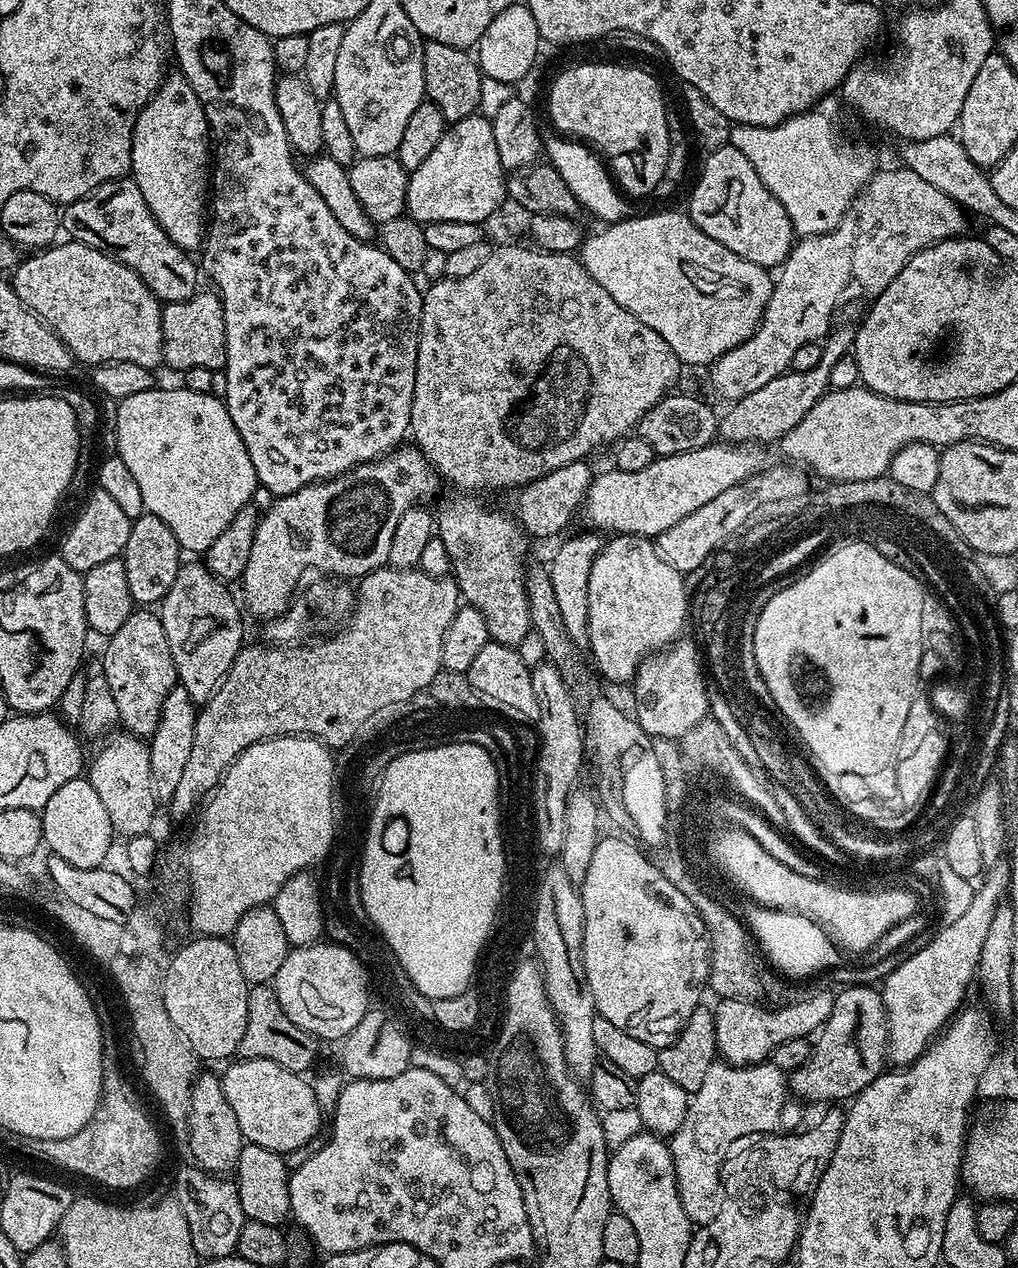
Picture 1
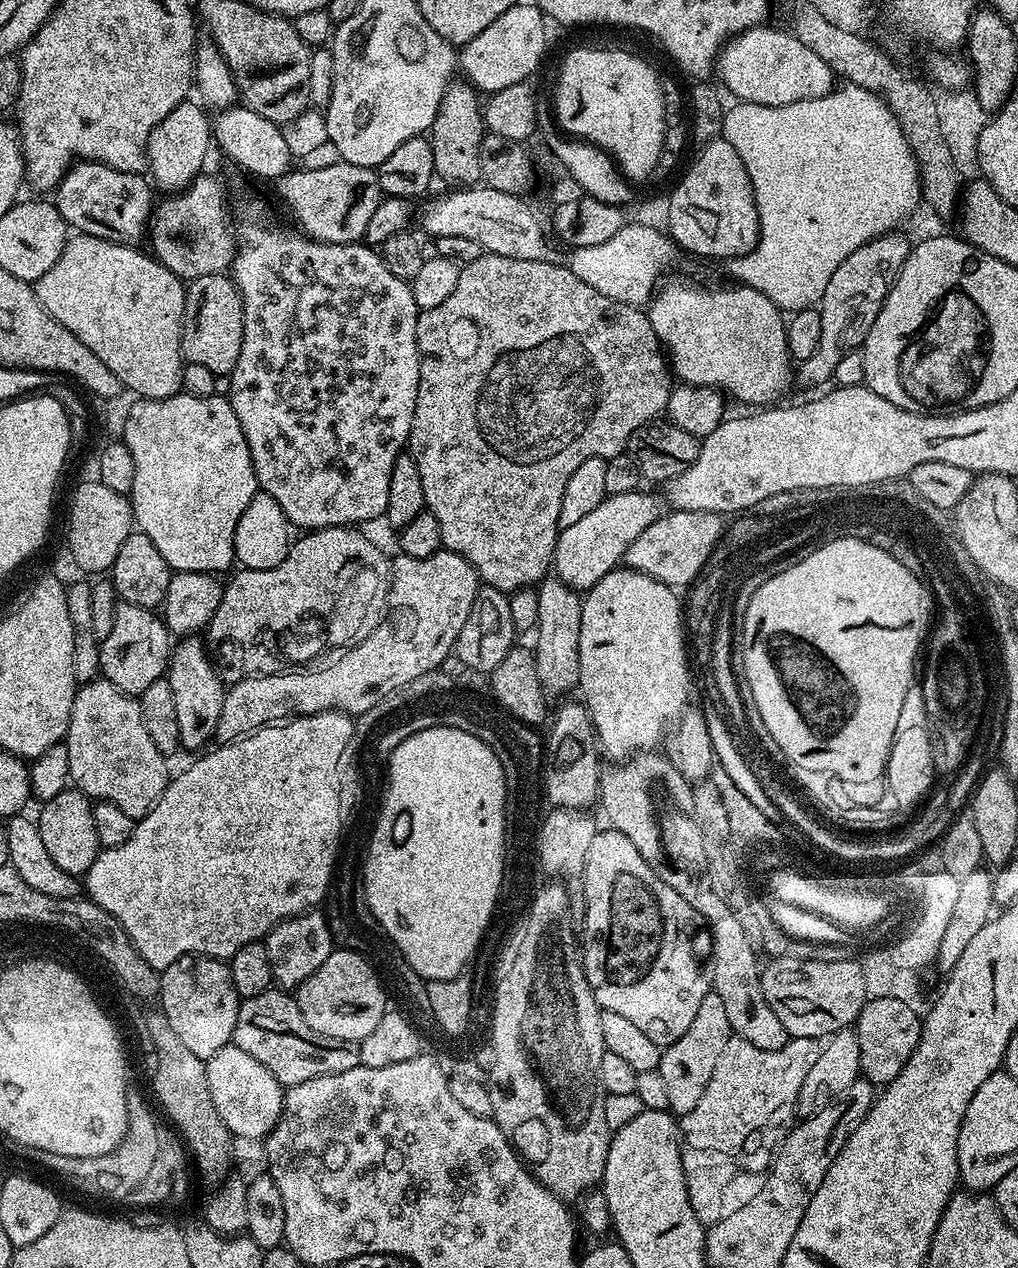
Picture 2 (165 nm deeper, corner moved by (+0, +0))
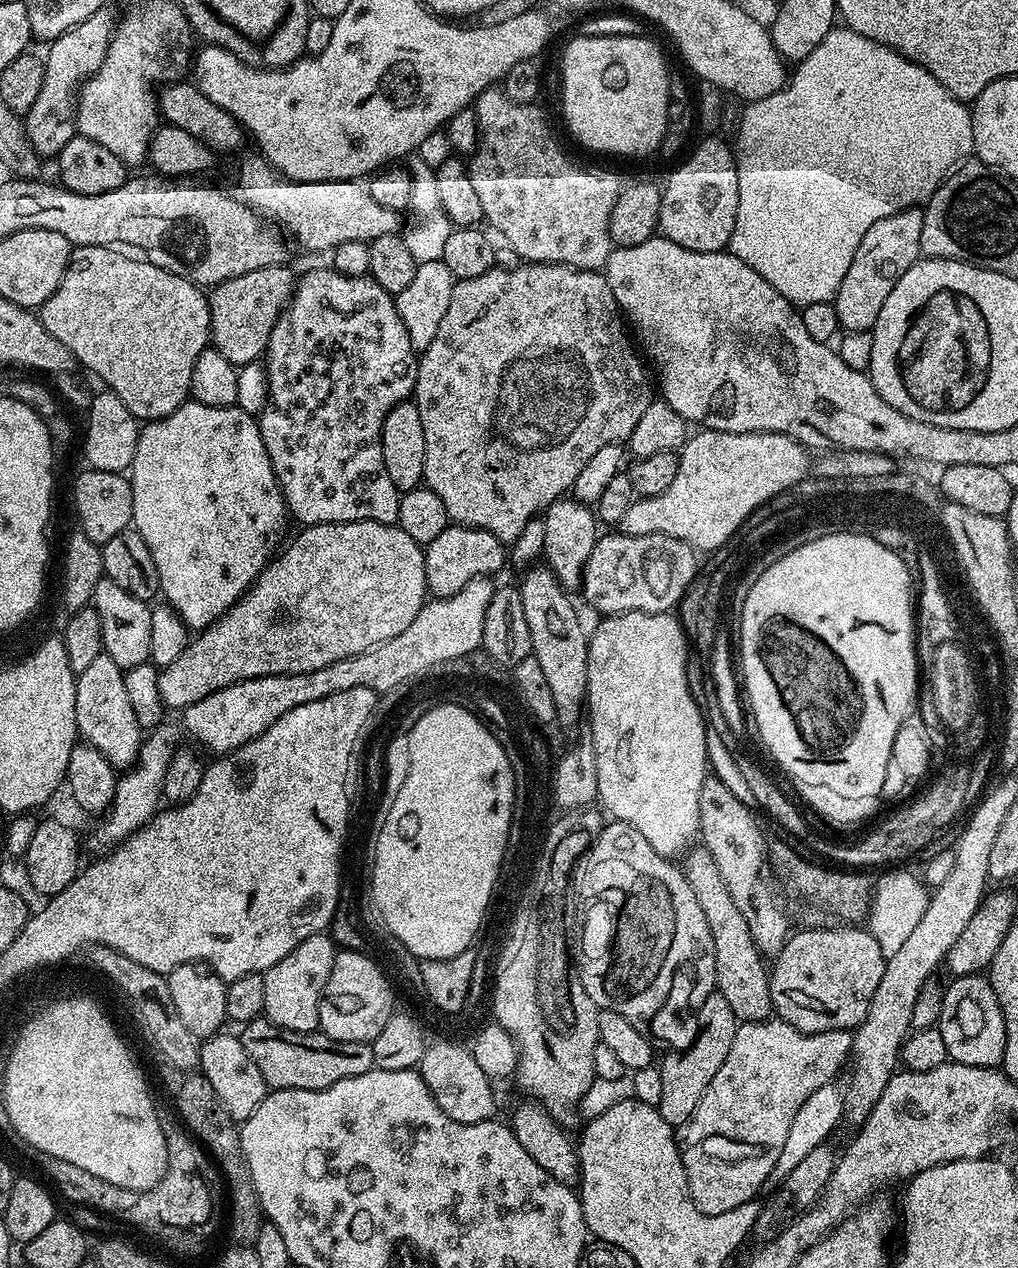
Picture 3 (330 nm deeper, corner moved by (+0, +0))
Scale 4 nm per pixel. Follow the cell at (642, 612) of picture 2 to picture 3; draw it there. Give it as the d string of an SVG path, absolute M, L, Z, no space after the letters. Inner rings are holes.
M619 612L616 616L604 616L596 629L591 629L588 637L588 686L586 689L586 712L592 715L592 733L590 739L594 746L594 754L598 762L598 790L596 791L599 803L604 803L603 811L612 815L613 821L628 824L660 856L676 858L680 851L683 853L697 839L700 831L700 811L698 798L702 790L702 782L709 775L710 765L708 751L706 750L706 723L700 717L700 708L688 689L688 652L690 645L688 637L684 634L684 627L675 615L667 612Z

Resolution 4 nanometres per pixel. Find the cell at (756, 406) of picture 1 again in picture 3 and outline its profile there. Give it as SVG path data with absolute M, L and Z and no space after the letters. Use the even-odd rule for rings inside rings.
M919 207L907 208L898 214L890 214L890 218L882 218L882 222L874 222L870 230L866 230L866 238L862 238L858 250L854 250L854 262L850 262L850 270L846 270L846 278L842 278L842 286L836 291L836 317L844 332L871 332L878 322L878 313L882 310L882 302L886 302L890 290L921 259L920 239L922 238L923 211Z

